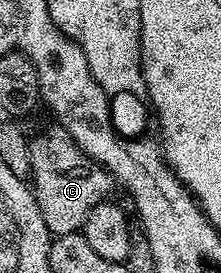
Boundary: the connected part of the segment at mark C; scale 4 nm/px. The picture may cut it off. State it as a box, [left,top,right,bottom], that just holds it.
[30,124,115,235]

